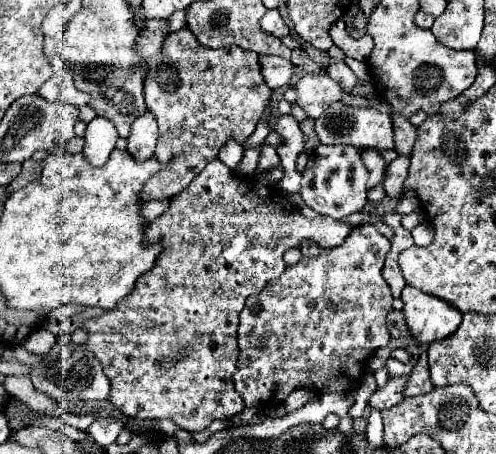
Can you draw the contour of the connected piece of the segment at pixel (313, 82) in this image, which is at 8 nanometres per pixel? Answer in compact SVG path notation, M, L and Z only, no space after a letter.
M328 73L304 75L296 85L296 93L296 105L302 107L312 119L318 119L332 103L340 101L340 89Z

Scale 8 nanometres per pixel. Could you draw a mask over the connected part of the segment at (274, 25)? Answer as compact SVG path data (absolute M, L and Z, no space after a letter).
M270 9L270 11L266 11L266 15L262 17L260 25L262 25L262 29L264 29L266 33L270 33L270 35L274 35L274 37L278 37L278 39L290 35L290 27L282 21L278 9Z

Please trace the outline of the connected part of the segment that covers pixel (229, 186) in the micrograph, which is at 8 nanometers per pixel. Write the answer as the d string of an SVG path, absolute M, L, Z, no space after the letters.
M222 161L208 163L204 167L204 171L190 183L190 187L186 187L182 193L178 193L170 201L170 207L160 217L156 217L154 223L150 223L146 227L146 241L150 241L150 243L162 243L162 247L164 247L164 251L158 255L156 265L148 273L144 273L144 275L138 277L134 289L114 309L106 311L104 315L100 315L96 319L90 319L90 321L86 321L82 325L88 331L88 341L86 341L88 349L102 363L104 375L110 379L110 395L108 395L108 399L126 417L134 417L134 419L172 419L184 431L202 431L212 421L216 421L216 419L230 419L232 415L240 413L244 409L244 405L242 405L242 399L238 397L238 393L234 389L232 375L234 375L236 361L238 361L238 335L236 335L236 329L238 329L238 317L240 317L240 311L244 307L244 301L248 299L248 295L260 293L262 287L268 283L268 279L276 279L276 277L280 277L284 273L286 267L284 267L282 255L288 249L298 247L306 239L310 239L316 245L326 247L326 249L338 247L338 245L344 243L344 239L348 237L348 233L352 231L352 227L354 225L344 223L344 221L336 221L332 217L326 217L326 219L304 219L304 215L298 211L298 207L294 207L292 203L288 203L272 187L268 187L268 185L264 185L260 181L248 183L248 187L244 187L242 185L242 177L234 175Z

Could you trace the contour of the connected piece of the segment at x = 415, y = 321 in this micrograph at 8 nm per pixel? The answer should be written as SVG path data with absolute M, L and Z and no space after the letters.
M404 287L400 299L404 301L402 313L408 333L416 339L416 345L444 341L458 329L462 321L462 313L458 313L458 309L414 287Z

